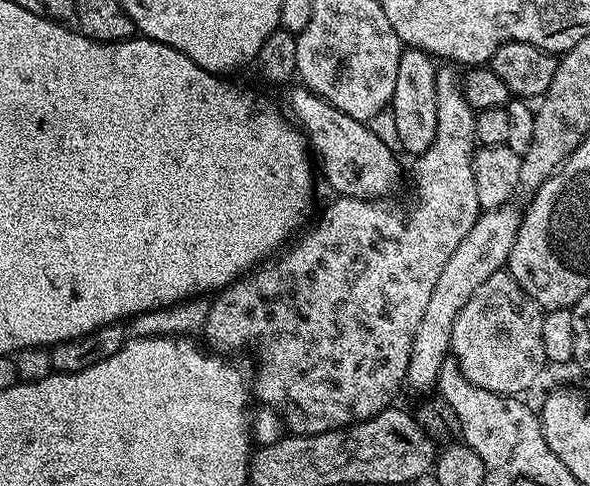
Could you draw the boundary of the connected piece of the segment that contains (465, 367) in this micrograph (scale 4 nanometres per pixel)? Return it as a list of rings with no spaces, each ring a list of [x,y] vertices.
[[[508,270],[495,272],[475,289],[471,301],[459,309],[459,317],[455,317],[451,333],[451,355],[456,359],[463,377],[467,377],[469,383],[479,385],[479,389],[520,396],[520,391],[527,390],[540,377],[541,370],[547,367],[543,353],[543,308],[509,276]]]

